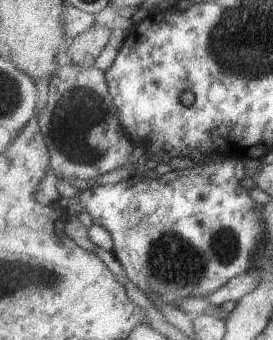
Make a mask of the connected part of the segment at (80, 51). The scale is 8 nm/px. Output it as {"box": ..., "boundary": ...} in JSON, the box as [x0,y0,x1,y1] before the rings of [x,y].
{"box":[69,25,112,67],"boundary":[[[94,25],[88,32],[78,35],[78,38],[71,40],[69,53],[76,65],[83,67],[94,67],[98,55],[102,55],[104,47],[108,45],[112,35],[109,26],[101,28]]]}

